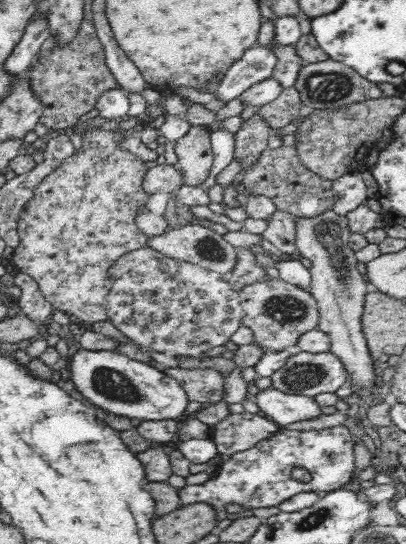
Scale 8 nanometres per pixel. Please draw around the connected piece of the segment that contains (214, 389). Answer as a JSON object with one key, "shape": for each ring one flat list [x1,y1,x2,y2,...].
{"shape":[[165,367,163,372,179,382,190,402,206,405,221,402,226,379,219,370,215,370,215,368,188,370]]}

